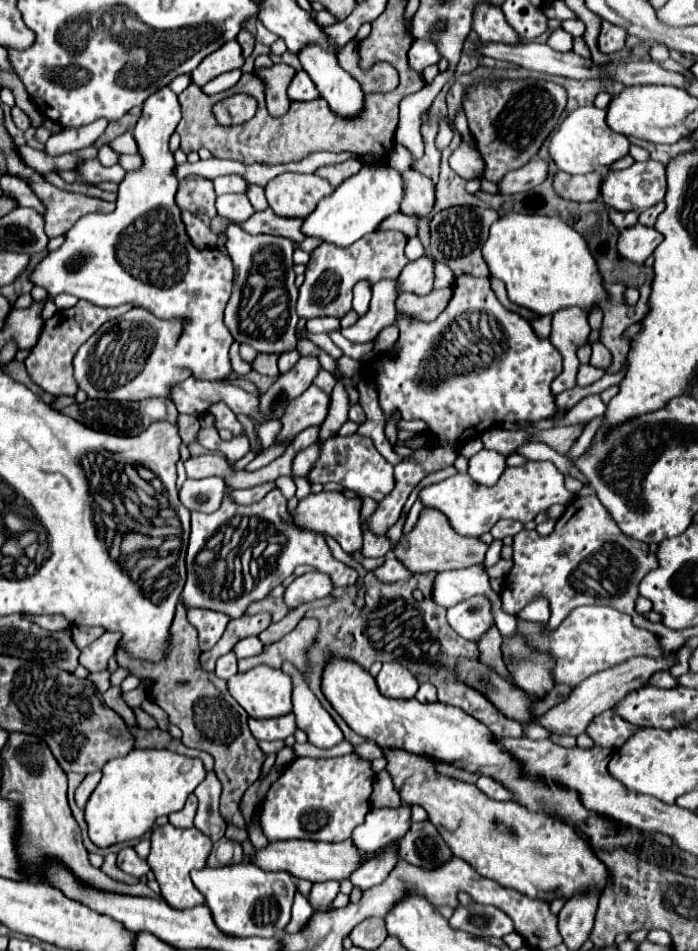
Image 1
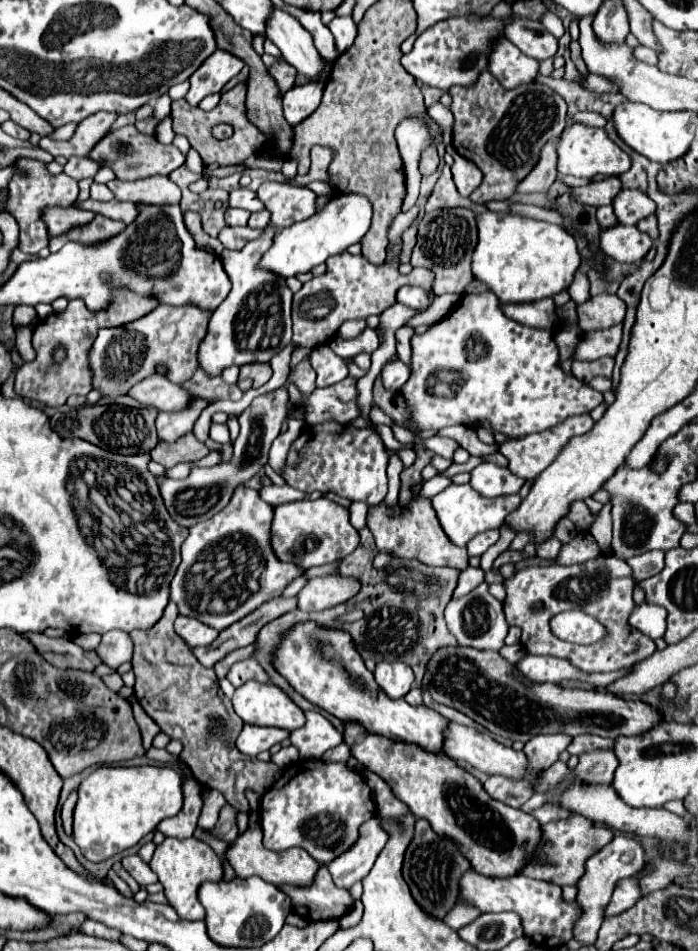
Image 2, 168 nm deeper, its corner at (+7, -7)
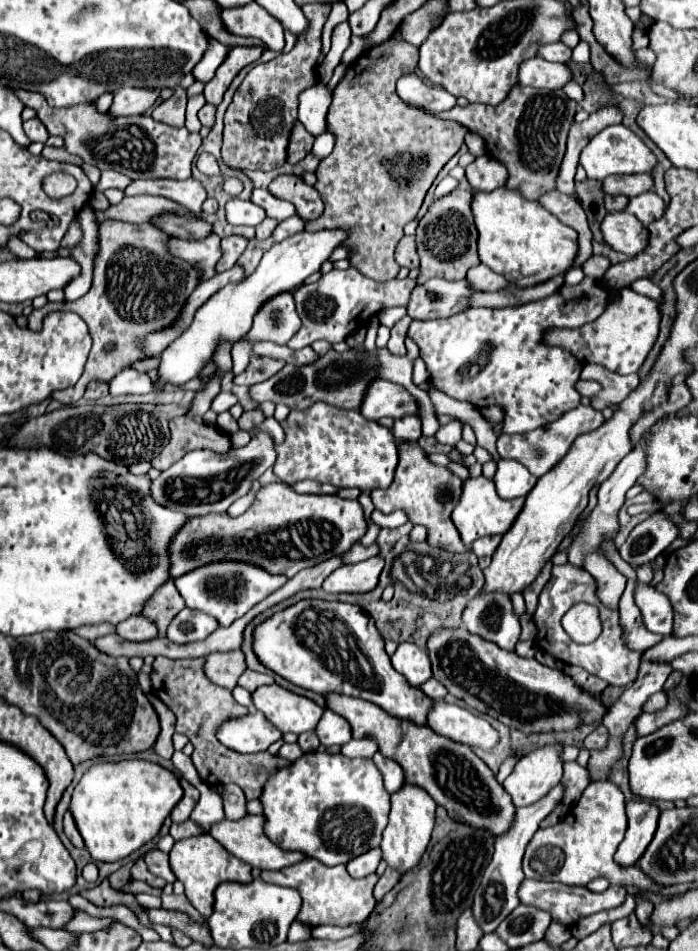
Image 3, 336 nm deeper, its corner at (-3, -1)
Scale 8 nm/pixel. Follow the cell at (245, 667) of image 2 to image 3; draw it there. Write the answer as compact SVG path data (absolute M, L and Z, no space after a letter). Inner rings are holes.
M246 669L238 681L238 685L242 685L244 689L248 689L250 693L260 687L260 685L268 685L272 683L274 677L272 675L266 675L266 673L258 673L258 671L252 671L252 669Z

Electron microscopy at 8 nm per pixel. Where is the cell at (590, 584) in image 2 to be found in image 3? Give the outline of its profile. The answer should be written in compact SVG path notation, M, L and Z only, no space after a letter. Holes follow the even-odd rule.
M554 565L552 567L552 577L550 581L544 585L540 597L538 597L538 607L536 607L536 613L534 613L534 623L536 623L536 645L546 651L546 653L552 653L552 657L556 657L558 661L566 663L566 665L578 665L582 669L586 669L588 673L608 681L610 685L628 685L636 679L636 673L638 673L638 663L640 663L640 657L642 653L640 651L632 651L626 641L624 641L624 627L620 623L620 611L618 609L610 609L606 607L600 599L598 599L598 585L596 585L596 579L582 567L576 567L576 565ZM574 603L592 603L592 605L598 605L600 607L600 617L602 617L602 625L604 625L604 631L602 635L590 643L590 645L580 645L580 643L574 643L570 641L570 637L566 635L566 631L562 629L560 625L560 619L562 615L574 605Z

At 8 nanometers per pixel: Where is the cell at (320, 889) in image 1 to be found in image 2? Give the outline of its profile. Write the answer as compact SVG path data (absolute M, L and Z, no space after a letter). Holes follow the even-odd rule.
M380 817L366 821L360 829L360 839L356 841L356 845L328 863L334 883L338 887L350 889L354 883L362 881L370 873L370 867L384 849L386 841L388 833L380 827Z

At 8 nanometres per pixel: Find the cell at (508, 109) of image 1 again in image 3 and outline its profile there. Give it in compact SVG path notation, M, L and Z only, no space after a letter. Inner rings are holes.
M512 85L508 97L498 103L498 105L484 105L484 103L468 103L466 107L452 107L450 111L440 113L438 117L442 119L452 119L472 133L480 135L486 145L486 155L494 157L496 161L504 163L508 169L508 189L516 189L522 197L536 201L542 193L554 189L554 179L560 167L560 157L564 155L564 141L568 135L568 129L574 121L576 115L576 101L570 99L562 89L550 91L550 89L536 89L536 87L522 87L522 85Z

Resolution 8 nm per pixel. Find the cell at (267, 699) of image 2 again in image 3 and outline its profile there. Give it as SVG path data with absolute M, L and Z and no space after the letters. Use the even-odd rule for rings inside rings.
M276 683L262 685L252 693L252 703L272 721L282 733L314 731L324 709L312 699L296 695Z

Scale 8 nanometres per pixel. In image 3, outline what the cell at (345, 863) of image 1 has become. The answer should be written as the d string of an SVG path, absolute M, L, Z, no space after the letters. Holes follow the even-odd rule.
M248 815L248 817L240 819L240 821L228 821L228 819L224 819L224 821L220 821L218 825L214 825L210 829L210 835L218 843L222 843L234 857L244 859L248 865L258 867L260 871L266 871L266 869L268 871L280 871L284 867L296 865L298 861L306 859L306 855L300 853L300 851L284 851L276 843L268 841L268 837L264 833L264 823L266 823L266 817L262 817L262 815Z

